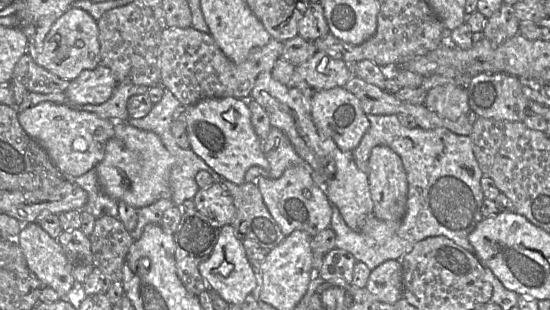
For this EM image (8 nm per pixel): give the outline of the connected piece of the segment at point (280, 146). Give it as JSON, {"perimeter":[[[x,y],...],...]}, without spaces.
{"perimeter":[[[273,127],[267,138],[262,141],[262,150],[269,161],[270,169],[267,171],[259,166],[250,167],[245,174],[245,182],[254,182],[259,176],[279,178],[291,166],[306,163],[296,152],[287,135],[280,129]]]}

